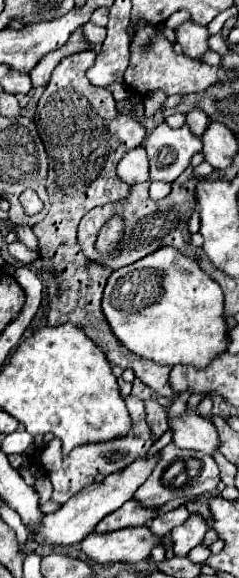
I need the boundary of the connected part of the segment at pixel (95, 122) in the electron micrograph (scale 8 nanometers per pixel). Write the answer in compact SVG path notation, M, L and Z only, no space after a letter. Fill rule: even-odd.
M92 50L64 58L52 72L46 90L38 100L38 110L34 116L38 134L48 154L46 190L50 196L50 212L32 228L38 238L42 258L40 272L48 292L46 320L50 326L66 322L76 324L104 352L110 364L134 370L136 378L140 378L158 396L176 400L178 394L170 386L172 368L138 358L138 354L126 350L118 340L114 340L114 334L110 334L110 328L102 318L100 300L106 280L112 272L88 260L76 240L78 224L88 210L108 202L120 202L130 194L130 186L116 174L116 164L120 162L122 154L140 146L146 136L146 130L138 120L116 110L116 102L108 90L90 84L86 70L94 64L94 58L96 52ZM52 288L56 290L58 298L52 298Z

